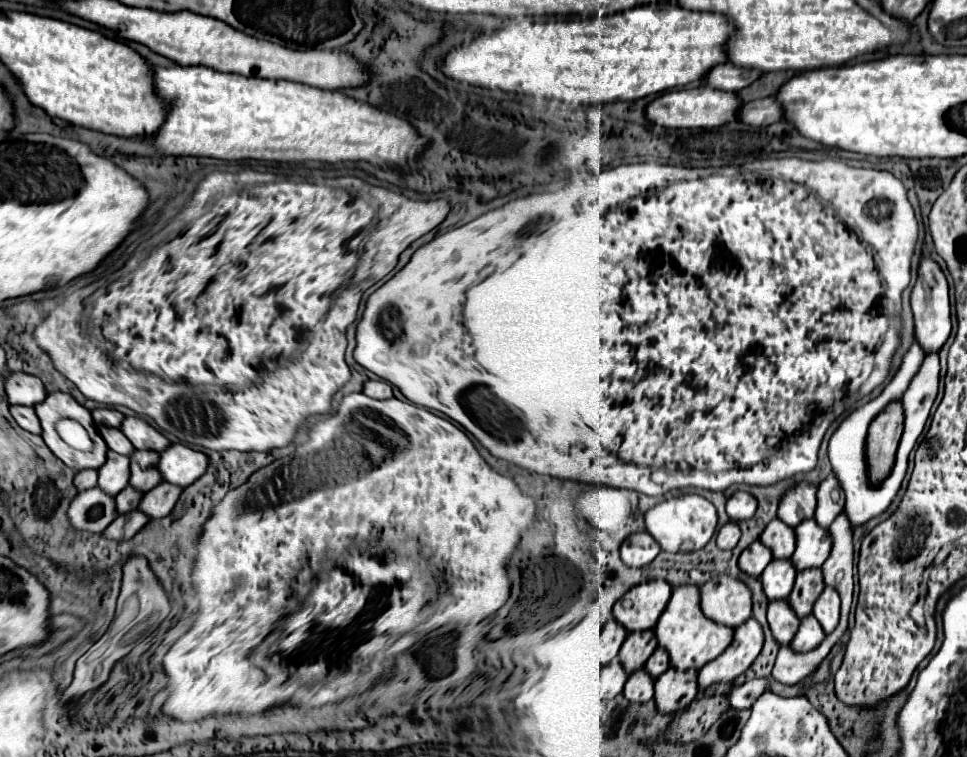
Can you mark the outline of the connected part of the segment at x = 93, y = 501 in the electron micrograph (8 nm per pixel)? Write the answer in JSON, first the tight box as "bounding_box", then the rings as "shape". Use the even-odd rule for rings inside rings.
{"bounding_box":[67,488,117,534],"shape":[[[93,488],[79,492],[71,500],[67,518],[75,530],[101,534],[117,518],[117,510],[113,506],[113,498],[109,498],[103,490]]]}

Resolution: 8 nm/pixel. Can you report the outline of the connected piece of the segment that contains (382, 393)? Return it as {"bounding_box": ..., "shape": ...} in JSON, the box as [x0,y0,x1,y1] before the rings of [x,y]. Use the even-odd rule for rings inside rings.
{"bounding_box":[363,380,393,398],"shape":[[[367,380],[363,384],[363,394],[371,396],[371,398],[393,398],[391,384],[381,382],[381,380]]]}

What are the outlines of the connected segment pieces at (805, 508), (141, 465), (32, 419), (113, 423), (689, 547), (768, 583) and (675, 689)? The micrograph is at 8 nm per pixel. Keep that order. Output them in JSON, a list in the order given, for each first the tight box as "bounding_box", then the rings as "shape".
[{"bounding_box":[777,484,817,528],"shape":[[[801,484],[797,490],[789,490],[789,494],[785,494],[781,500],[777,516],[791,528],[797,528],[805,520],[811,520],[817,504],[815,492],[817,488],[811,484]]]},{"bounding_box":[129,450,161,492],"shape":[[[135,450],[131,454],[131,478],[129,486],[139,492],[147,492],[161,482],[161,474],[157,470],[157,452]]]},{"bounding_box":[9,406,41,434],"shape":[[[11,406],[9,412],[11,412],[11,416],[15,418],[15,422],[23,430],[27,430],[31,434],[41,434],[41,426],[37,422],[37,416],[33,416],[33,408],[27,408],[27,406]]]},{"bounding_box":[91,408,123,428],"shape":[[[107,408],[91,410],[91,416],[93,416],[95,424],[105,424],[105,426],[111,426],[111,428],[117,428],[121,424],[121,418],[123,418],[123,414],[115,412],[115,410],[107,410]]]},{"bounding_box":[645,494,717,554],"shape":[[[697,494],[671,498],[667,502],[657,504],[651,510],[647,510],[645,528],[659,542],[659,546],[665,552],[675,552],[675,554],[677,552],[695,552],[695,550],[701,550],[715,534],[717,510],[709,500],[705,500],[703,496],[697,496]]]},{"bounding_box":[761,560,797,602],"shape":[[[773,560],[761,574],[763,582],[763,592],[769,602],[773,600],[787,600],[793,584],[795,584],[797,572],[793,566],[789,566],[789,560]]]},{"bounding_box":[655,670,697,714],"shape":[[[667,670],[655,680],[655,704],[659,714],[685,710],[697,696],[697,674],[677,674]]]}]

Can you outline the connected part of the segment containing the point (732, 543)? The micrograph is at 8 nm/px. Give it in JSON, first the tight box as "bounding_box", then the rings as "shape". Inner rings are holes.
{"bounding_box":[717,522,741,550],"shape":[[[727,522],[719,532],[717,532],[717,546],[721,546],[721,550],[731,550],[737,546],[741,538],[739,526],[735,522]]]}

